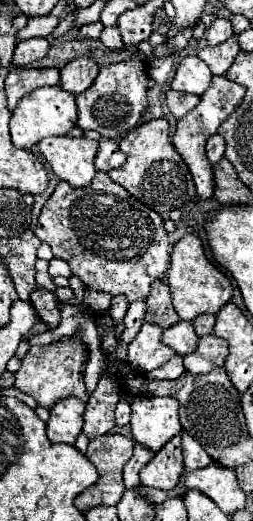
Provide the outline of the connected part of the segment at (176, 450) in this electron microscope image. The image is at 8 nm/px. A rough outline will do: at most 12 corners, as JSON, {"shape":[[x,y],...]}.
{"shape":[[182,436],[140,470],[142,486],[172,490],[184,470]]}

